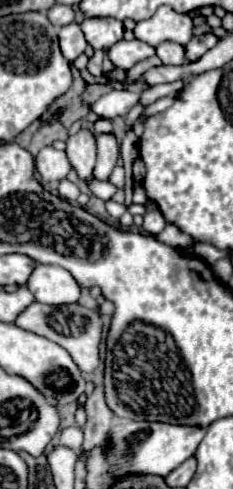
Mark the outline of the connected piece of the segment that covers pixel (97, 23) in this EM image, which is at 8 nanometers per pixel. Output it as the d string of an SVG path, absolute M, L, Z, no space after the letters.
M83 19L81 29L85 33L87 43L93 49L103 49L103 51L121 41L125 31L123 23L117 19Z

